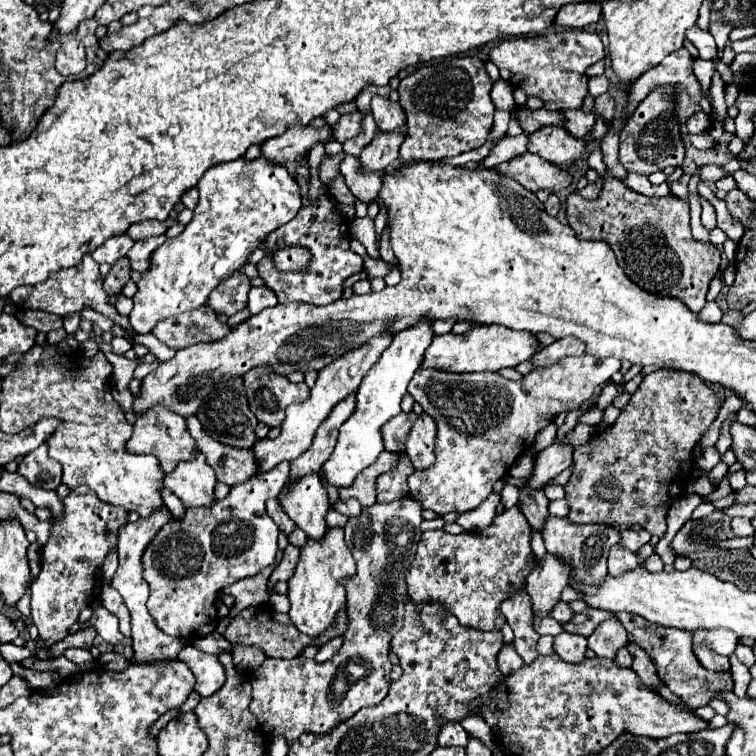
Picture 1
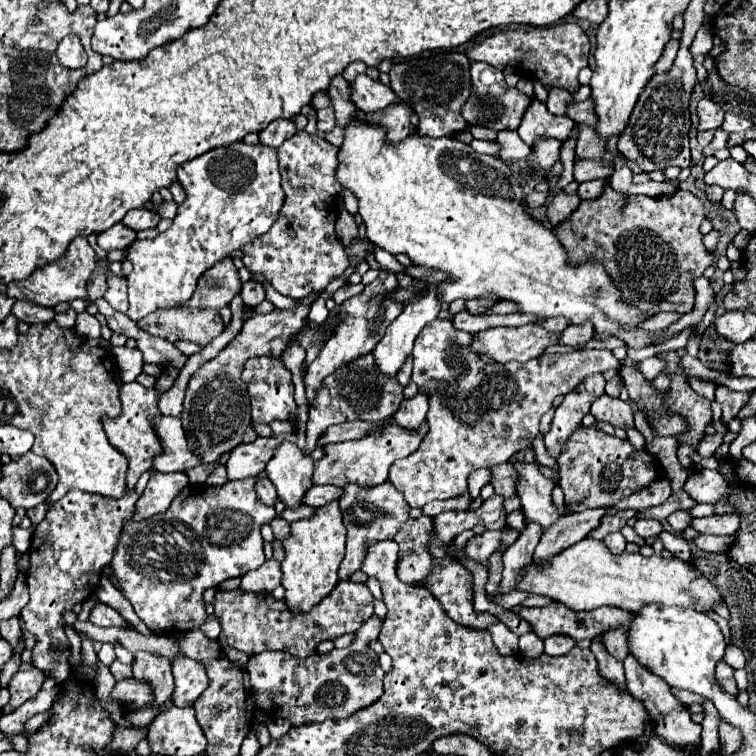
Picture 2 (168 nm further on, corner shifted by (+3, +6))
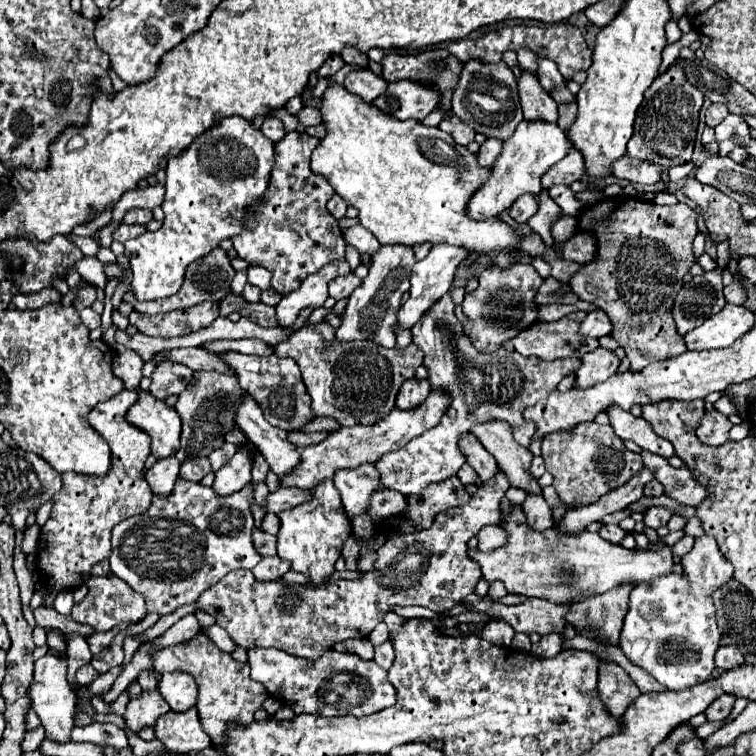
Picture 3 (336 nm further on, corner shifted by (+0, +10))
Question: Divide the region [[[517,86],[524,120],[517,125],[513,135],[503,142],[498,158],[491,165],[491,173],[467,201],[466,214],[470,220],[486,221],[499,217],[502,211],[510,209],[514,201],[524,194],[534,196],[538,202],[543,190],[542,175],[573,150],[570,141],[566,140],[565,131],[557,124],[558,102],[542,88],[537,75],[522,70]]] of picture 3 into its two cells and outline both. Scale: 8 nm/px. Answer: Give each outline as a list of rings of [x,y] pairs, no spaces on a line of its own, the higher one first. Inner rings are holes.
[[[522,70],[517,86],[524,120],[557,123],[558,102],[542,88],[536,74]]]
[[[522,120],[513,135],[503,142],[498,158],[495,158],[491,165],[491,173],[487,179],[467,201],[467,217],[473,221],[486,221],[499,217],[502,211],[510,209],[514,201],[524,194],[534,196],[534,200],[538,202],[543,190],[542,175],[552,165],[564,159],[566,153],[571,150],[573,147],[570,141],[566,140],[565,131],[562,131],[557,123]]]

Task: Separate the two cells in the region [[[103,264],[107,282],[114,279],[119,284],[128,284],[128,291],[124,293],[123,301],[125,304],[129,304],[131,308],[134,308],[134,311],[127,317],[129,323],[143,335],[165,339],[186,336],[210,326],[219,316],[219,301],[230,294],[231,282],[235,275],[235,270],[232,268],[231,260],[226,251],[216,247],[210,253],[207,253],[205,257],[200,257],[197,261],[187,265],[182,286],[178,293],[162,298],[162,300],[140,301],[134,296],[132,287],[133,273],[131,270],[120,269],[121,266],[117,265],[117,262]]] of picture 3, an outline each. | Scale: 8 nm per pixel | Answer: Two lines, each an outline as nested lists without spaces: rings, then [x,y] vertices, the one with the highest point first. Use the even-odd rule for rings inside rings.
[[[220,247],[212,249],[210,253],[207,253],[205,257],[200,257],[197,261],[189,263],[186,267],[182,286],[178,293],[170,297],[162,298],[162,300],[153,301],[140,301],[134,296],[132,281],[133,273],[131,270],[120,269],[121,266],[116,263],[103,263],[104,275],[106,275],[106,281],[118,281],[118,283],[127,283],[128,291],[124,293],[123,301],[125,304],[129,304],[131,308],[139,311],[139,313],[145,313],[147,315],[153,315],[155,313],[166,313],[169,311],[175,311],[178,309],[187,309],[191,305],[203,303],[204,301],[219,302],[224,299],[226,295],[230,294],[231,282],[235,275],[235,270],[232,268],[231,260],[229,259],[226,251]]]
[[[204,301],[187,309],[147,315],[132,311],[127,319],[138,332],[150,337],[186,336],[199,329],[208,327],[219,316],[219,302]]]

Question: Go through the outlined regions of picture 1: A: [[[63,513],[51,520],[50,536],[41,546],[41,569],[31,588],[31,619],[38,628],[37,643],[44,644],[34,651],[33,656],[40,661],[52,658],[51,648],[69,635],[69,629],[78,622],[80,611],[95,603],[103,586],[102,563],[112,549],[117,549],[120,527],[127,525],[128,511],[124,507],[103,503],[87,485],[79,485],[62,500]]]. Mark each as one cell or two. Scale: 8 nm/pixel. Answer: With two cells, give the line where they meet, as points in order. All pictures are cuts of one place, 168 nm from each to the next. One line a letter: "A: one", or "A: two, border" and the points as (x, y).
A: one

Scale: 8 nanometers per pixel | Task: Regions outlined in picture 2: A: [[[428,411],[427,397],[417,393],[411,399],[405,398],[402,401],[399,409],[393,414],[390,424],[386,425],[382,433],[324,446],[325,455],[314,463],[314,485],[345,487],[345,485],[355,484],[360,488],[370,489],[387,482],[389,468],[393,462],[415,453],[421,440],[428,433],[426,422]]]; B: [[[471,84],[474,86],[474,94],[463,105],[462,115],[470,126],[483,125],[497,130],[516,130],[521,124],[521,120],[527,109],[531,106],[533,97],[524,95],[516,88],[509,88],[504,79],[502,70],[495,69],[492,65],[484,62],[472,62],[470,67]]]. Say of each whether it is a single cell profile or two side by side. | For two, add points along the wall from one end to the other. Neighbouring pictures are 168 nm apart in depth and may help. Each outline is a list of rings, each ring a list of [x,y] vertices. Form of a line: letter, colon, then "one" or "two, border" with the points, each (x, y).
A: two, border (391, 421), (408, 431), (416, 431), (425, 421)
B: one

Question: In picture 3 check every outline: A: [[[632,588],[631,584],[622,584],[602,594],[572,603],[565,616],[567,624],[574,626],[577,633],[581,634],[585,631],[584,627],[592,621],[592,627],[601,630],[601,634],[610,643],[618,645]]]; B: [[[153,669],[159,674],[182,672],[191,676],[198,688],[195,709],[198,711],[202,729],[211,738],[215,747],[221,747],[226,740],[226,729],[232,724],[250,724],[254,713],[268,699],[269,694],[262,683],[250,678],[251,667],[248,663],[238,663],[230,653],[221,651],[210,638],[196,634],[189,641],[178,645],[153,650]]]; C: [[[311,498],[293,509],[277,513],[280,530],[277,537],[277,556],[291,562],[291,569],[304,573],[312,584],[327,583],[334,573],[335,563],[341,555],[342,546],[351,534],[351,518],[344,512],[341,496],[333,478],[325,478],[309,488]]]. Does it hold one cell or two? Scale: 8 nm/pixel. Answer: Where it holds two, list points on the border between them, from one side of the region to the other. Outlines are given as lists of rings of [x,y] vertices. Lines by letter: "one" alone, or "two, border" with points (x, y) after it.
A: one
B: one
C: one

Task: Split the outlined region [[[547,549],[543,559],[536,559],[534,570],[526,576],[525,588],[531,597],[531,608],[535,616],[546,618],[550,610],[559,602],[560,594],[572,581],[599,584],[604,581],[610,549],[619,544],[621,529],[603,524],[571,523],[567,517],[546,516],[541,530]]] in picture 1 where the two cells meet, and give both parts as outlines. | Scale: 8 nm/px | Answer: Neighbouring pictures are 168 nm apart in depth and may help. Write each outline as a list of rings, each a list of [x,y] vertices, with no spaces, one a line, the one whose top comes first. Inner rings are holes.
[[[551,514],[546,516],[541,534],[549,554],[558,556],[571,567],[571,580],[586,584],[599,584],[604,581],[608,573],[607,559],[610,549],[619,544],[621,539],[621,529],[616,526],[571,523],[567,517]]]
[[[549,552],[543,559],[536,560],[534,570],[526,576],[525,588],[531,597],[531,608],[535,616],[546,618],[559,602],[562,591],[572,583],[571,567]]]

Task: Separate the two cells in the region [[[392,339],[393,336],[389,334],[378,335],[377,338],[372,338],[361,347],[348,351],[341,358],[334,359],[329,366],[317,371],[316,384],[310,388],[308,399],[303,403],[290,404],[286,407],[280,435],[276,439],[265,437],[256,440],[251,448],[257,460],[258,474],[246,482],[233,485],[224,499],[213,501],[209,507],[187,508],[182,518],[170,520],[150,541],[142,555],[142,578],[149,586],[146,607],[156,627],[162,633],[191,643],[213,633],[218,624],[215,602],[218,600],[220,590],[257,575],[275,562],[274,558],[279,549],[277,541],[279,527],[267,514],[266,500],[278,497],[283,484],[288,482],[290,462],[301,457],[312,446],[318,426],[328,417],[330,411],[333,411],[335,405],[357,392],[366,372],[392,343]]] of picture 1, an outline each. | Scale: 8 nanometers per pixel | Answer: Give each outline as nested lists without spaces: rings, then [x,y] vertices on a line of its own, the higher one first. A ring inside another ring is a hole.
[[[389,334],[378,335],[377,338],[372,338],[369,342],[362,344],[361,347],[348,351],[341,358],[334,359],[329,366],[322,367],[321,370],[317,371],[316,384],[310,388],[308,399],[303,403],[290,404],[286,407],[280,435],[276,439],[265,437],[265,439],[256,440],[251,448],[257,460],[258,474],[270,471],[282,462],[292,462],[294,459],[298,459],[312,446],[318,426],[328,417],[330,411],[333,411],[335,405],[345,397],[357,392],[366,372],[371,369],[380,355],[392,343],[392,339],[393,336]]]
[[[286,461],[246,482],[235,484],[224,499],[213,501],[209,507],[187,508],[182,518],[170,520],[150,541],[142,555],[142,578],[149,586],[146,607],[162,633],[191,643],[213,633],[218,624],[215,602],[220,590],[257,575],[275,562],[279,527],[268,516],[265,503],[278,497],[283,484],[288,482],[289,472],[290,462]]]

